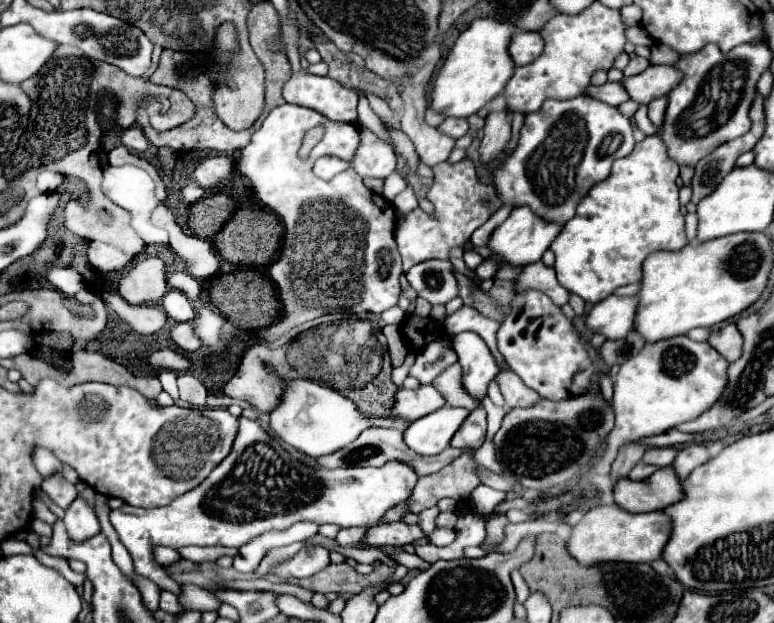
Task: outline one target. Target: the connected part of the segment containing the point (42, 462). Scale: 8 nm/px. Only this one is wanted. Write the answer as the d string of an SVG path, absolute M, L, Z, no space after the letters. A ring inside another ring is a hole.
M34 449L34 461L36 461L36 469L40 471L40 475L44 479L52 477L52 475L62 475L68 483L76 483L78 481L78 475L70 469L70 465L64 465L60 463L50 451L46 449Z

